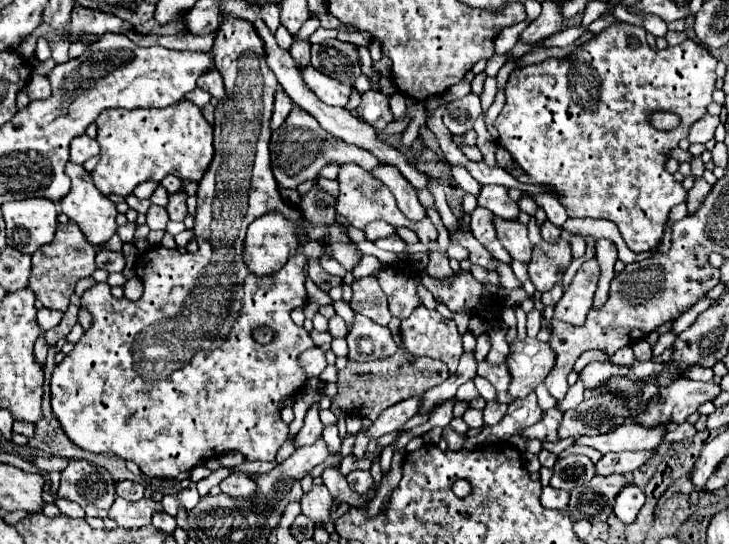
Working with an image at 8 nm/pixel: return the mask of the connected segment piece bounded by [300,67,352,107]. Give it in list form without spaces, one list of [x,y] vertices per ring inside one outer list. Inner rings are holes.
[[[306,67],[300,71],[304,81],[308,83],[308,87],[326,103],[326,105],[336,105],[336,107],[344,107],[352,95],[352,85],[334,81],[332,77],[322,75],[320,71]]]

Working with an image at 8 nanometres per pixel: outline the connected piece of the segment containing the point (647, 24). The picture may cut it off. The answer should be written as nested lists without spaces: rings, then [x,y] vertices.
[[[650,15],[644,19],[644,29],[650,31],[654,37],[664,37],[668,33],[668,25],[656,15]]]

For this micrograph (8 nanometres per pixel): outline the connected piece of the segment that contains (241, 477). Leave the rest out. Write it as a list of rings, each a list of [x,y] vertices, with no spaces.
[[[232,473],[232,475],[228,475],[220,483],[220,487],[222,487],[222,493],[226,493],[230,497],[250,497],[256,491],[254,481],[248,475],[244,475],[244,473]]]

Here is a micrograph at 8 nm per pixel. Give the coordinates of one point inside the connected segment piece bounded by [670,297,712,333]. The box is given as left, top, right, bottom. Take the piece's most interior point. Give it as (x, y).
(687, 319)

